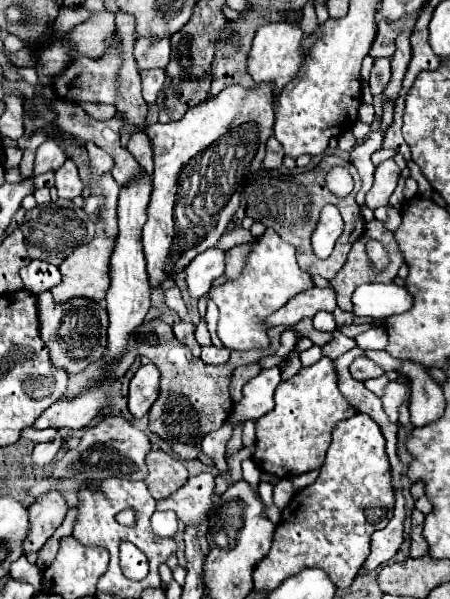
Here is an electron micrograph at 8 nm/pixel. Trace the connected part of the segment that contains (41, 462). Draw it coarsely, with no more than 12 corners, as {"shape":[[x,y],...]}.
{"shape":[[61,439],[37,443],[31,455],[35,469],[45,469],[57,455]]}

